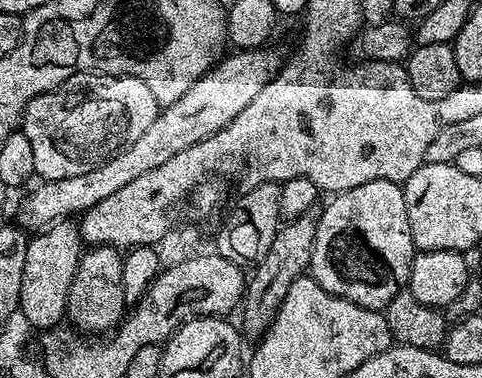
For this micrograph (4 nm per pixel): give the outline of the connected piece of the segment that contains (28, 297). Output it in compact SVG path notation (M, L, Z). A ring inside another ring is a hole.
M71 220L54 222L47 229L38 231L28 241L25 248L25 272L21 275L21 300L19 301L19 314L28 327L36 326L36 331L42 332L51 329L52 326L58 326L64 321L69 300L69 284L73 284L80 253L79 227Z

